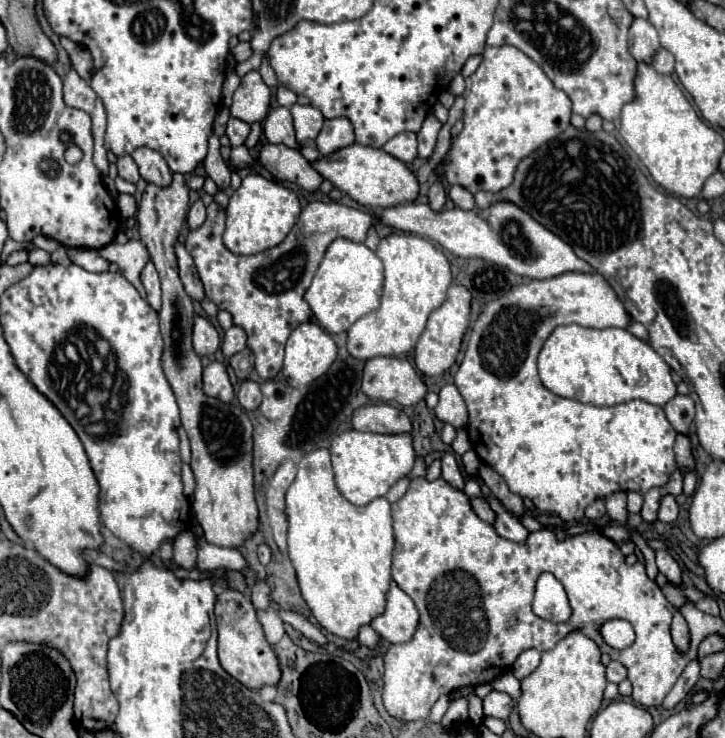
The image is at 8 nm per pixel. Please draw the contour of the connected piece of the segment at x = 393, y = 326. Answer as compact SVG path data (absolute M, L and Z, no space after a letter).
M389 234L381 238L375 252L385 266L381 306L375 312L359 318L349 328L347 336L347 350L359 360L403 356L413 350L421 332L425 330L429 312L441 306L441 300L445 300L445 292L453 280L445 254L417 234Z

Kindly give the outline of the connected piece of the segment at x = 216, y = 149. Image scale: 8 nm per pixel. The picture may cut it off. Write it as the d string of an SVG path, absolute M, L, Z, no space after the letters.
M213 134L209 138L209 154L205 158L205 170L207 170L207 176L213 178L213 182L217 184L219 190L225 190L229 186L229 166L223 162L220 154L220 140Z

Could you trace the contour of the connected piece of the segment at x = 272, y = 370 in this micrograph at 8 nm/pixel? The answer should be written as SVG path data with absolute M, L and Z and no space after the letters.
M211 202L207 206L207 220L203 222L203 226L189 232L189 236L185 240L185 248L189 250L189 254L195 260L199 278L205 286L205 296L211 302L215 302L217 308L227 310L233 316L233 324L245 330L247 342L251 342L251 352L255 354L255 370L259 372L259 376L263 380L271 380L279 374L279 370L283 368L285 340L299 324L311 320L311 316L313 316L309 304L303 300L303 294L311 284L313 272L317 272L317 268L321 264L321 256L325 254L325 248L337 236L349 238L353 242L363 242L369 226L371 226L371 214L367 214L363 210L355 210L355 208L337 204L337 202L311 202L303 208L299 222L293 226L289 236L281 244L277 244L275 248L269 248L265 252L253 254L253 256L237 256L231 250L227 250L221 240L223 230L225 230L225 210L217 202Z

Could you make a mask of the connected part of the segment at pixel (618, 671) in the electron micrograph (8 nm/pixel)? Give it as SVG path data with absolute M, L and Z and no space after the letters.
M611 660L611 662L609 662L609 666L607 666L607 680L609 680L609 682L619 684L619 682L621 682L621 680L625 680L625 678L627 678L627 668L625 668L621 662Z

